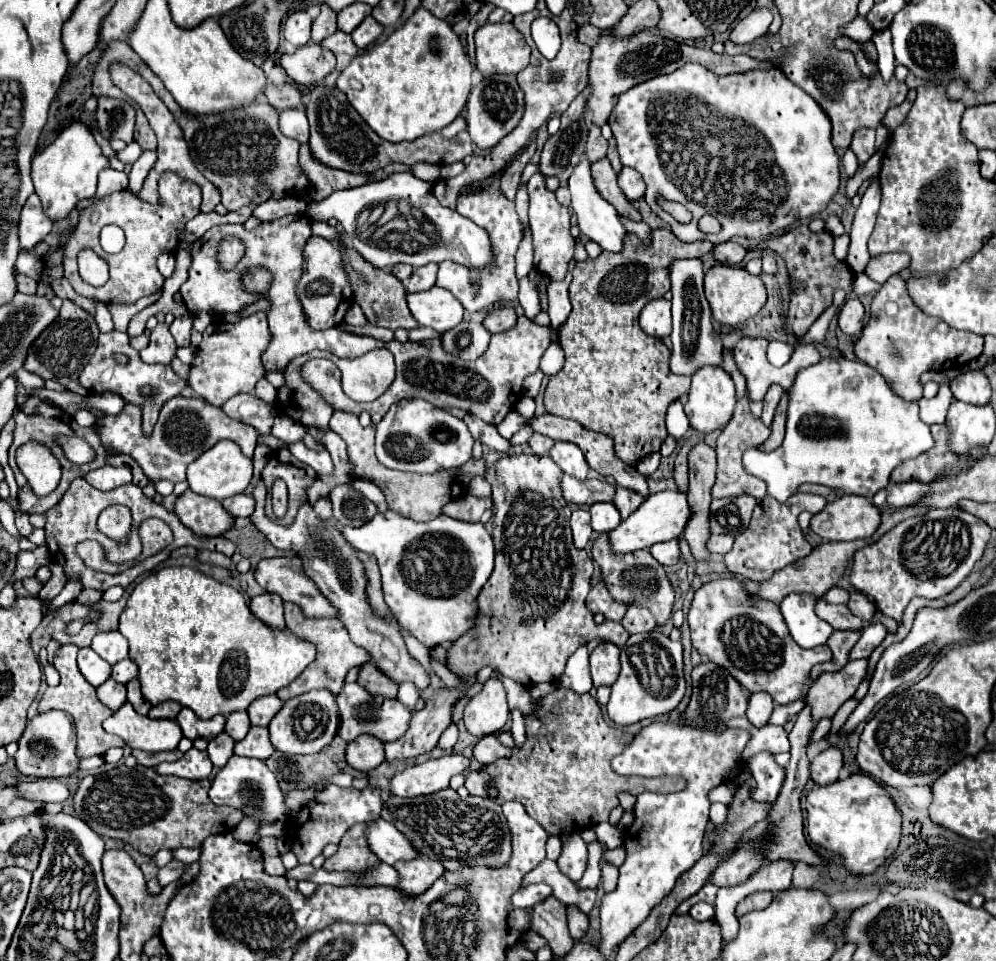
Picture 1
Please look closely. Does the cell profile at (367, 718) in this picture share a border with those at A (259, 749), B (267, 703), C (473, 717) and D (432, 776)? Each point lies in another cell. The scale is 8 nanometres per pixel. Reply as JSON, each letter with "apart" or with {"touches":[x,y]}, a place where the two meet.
{"A":"apart","B":"apart","C":"apart","D":"apart"}

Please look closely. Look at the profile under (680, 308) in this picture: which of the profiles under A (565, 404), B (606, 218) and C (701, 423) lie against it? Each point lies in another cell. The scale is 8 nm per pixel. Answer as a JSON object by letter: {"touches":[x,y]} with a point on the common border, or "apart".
{"A":{"touches":[673,262]},"B":"apart","C":{"touches":[705,366]}}

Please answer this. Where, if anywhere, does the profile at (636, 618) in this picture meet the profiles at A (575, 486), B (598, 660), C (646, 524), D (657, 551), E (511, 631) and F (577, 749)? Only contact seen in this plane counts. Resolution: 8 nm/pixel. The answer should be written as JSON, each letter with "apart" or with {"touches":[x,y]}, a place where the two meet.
{"A":"apart","B":"apart","C":"apart","D":"apart","E":{"touches":[624,627]},"F":"apart"}

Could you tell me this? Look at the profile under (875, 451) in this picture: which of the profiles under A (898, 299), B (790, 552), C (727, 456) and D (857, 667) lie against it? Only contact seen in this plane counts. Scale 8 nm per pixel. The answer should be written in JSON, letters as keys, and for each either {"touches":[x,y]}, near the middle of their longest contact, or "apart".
{"A":{"touches":[886,382]},"B":{"touches":[779,500]},"C":{"touches":[751,474]},"D":"apart"}

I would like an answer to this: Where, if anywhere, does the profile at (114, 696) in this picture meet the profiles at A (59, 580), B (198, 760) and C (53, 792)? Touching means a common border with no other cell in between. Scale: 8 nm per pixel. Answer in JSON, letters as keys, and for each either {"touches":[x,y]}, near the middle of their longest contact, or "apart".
{"A":"apart","B":"apart","C":"apart"}

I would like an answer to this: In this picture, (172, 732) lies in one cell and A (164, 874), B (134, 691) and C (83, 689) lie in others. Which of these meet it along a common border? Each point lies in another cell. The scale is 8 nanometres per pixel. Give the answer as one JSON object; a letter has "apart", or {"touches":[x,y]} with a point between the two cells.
{"A":"apart","B":{"touches":[136,709]},"C":{"touches":[110,733]}}

